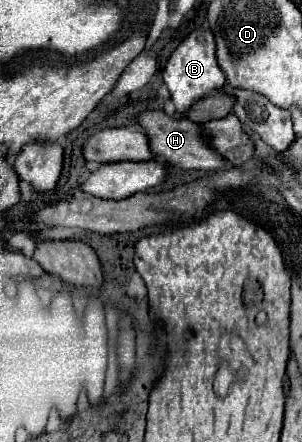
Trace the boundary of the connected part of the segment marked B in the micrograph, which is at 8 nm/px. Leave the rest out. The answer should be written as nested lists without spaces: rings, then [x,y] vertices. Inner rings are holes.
[[[201,26],[185,36],[185,40],[169,56],[165,70],[163,70],[163,80],[173,96],[179,116],[181,116],[181,112],[185,112],[185,108],[189,108],[189,104],[193,104],[193,100],[199,100],[201,96],[205,96],[213,90],[219,90],[225,84],[225,74],[221,72],[221,68],[217,64],[215,40],[213,40],[213,32],[209,28]]]

